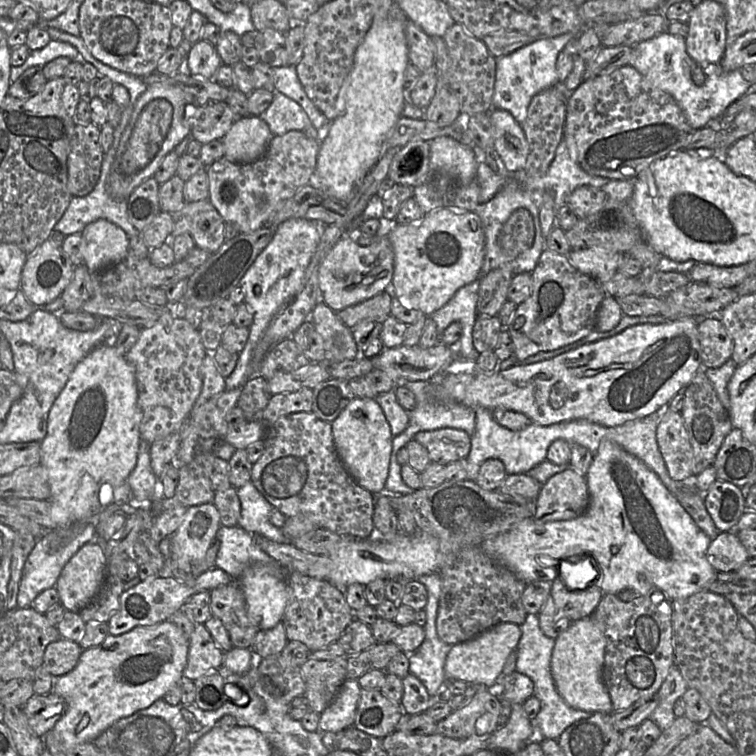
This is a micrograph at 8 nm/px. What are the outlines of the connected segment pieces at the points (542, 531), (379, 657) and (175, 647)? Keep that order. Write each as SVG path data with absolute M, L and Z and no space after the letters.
M602 440L596 453L593 455L592 463L586 474L586 483L590 494L590 504L586 511L576 519L567 521L542 522L535 517L526 518L516 523L507 532L497 535L494 538L485 540L481 548L483 552L495 563L511 571L516 578L526 584L535 581L553 582L558 579L564 571L564 563L580 557L590 557L594 563L596 575L598 575L597 585L604 594L618 595L625 589L634 590L639 596L645 595L652 590L660 590L667 594L672 601L686 599L693 594L708 591L708 586L716 580L717 571L707 559L707 550L711 539L695 524L691 516L683 509L678 500L661 482L659 477L639 458L627 452L616 443L609 440Z
M376 643L368 649L348 656L347 679L358 679L361 675L374 669L386 670L388 663L399 652L400 648L390 643Z
M170 620L153 625L136 626L121 634L111 635L98 646L84 649L75 668L55 678L52 692L65 701L65 712L51 731L59 736L63 745L74 746L92 741L121 718L147 708L164 695L183 678L187 664L189 641L184 632Z

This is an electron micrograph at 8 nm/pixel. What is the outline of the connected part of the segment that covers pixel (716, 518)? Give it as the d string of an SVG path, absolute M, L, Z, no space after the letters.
M716 480L703 494L710 517L720 532L734 531L740 517L746 511L743 490L724 480Z

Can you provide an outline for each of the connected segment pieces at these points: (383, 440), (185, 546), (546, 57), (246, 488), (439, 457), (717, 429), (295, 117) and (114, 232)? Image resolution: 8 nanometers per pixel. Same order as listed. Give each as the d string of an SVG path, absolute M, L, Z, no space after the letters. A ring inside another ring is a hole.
M355 397L331 422L331 428L336 454L350 477L374 496L383 494L389 473L393 437L375 399Z
M213 503L188 507L171 537L171 554L188 561L204 558L220 527L220 515Z
M569 32L556 37L541 38L509 55L496 58L492 108L510 112L516 122L522 126L527 117L529 104L536 94L552 86L566 91L565 84L558 83L556 62L559 53L571 39L577 38L576 35L579 34Z
M251 481L237 489L241 505L238 526L253 534L262 535L272 541L291 544L291 539L283 535L281 528L270 522L270 513L274 508L256 489Z
M454 428L418 432L413 440L426 448L432 463L444 466L467 458L471 450L471 436Z
M703 367L698 369L689 384L684 388L683 393L684 403L680 413L693 449L693 473L696 476L706 467L713 465L724 438L732 430L733 426L728 410L725 409L718 398Z
M274 92L271 104L259 117L267 123L273 136L283 135L289 131L303 132L306 127L312 126L304 110L278 92Z
M99 219L81 232L83 265L96 275L128 255L129 238L116 224Z

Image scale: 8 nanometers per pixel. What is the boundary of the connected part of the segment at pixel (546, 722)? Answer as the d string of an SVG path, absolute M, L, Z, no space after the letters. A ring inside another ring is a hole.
M528 614L523 624L520 625L520 629L521 637L516 647L515 671L528 676L532 680L534 684L533 695L541 704L541 709L533 720L533 726L536 729L536 734L543 739L557 740L567 727L577 721L589 718L593 713L571 707L558 693L550 667L555 640L545 636L541 631L538 614Z

